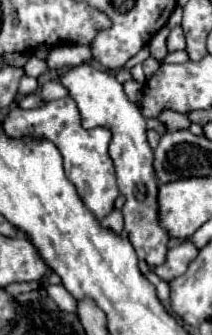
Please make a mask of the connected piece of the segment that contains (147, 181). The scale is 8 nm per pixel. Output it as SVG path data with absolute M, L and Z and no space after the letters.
M86 63L66 71L58 81L70 91L70 97L76 101L84 129L92 127L110 129L112 141L108 153L116 167L118 189L126 197L126 203L122 207L124 215L122 235L132 243L138 257L146 261L148 267L162 265L162 261L166 261L170 237L158 219L158 177L154 177L154 165L152 165L154 153L146 139L146 119L142 117L140 107L128 101L122 85L116 81L112 73L92 69Z

